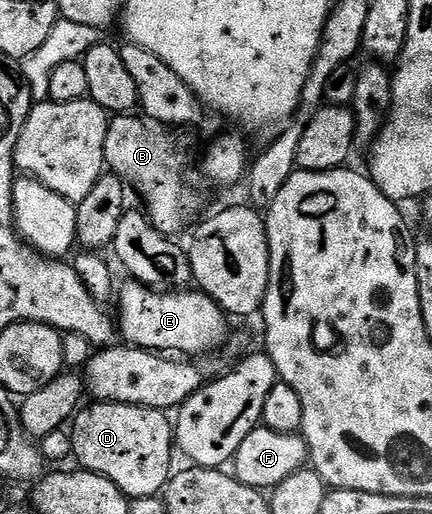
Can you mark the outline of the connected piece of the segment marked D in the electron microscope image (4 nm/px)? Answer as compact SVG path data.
M89 403L89 408L77 411L70 424L72 456L85 472L93 472L118 486L125 496L160 496L171 472L171 452L174 447L174 424L167 411L158 408L143 408L137 404Z

